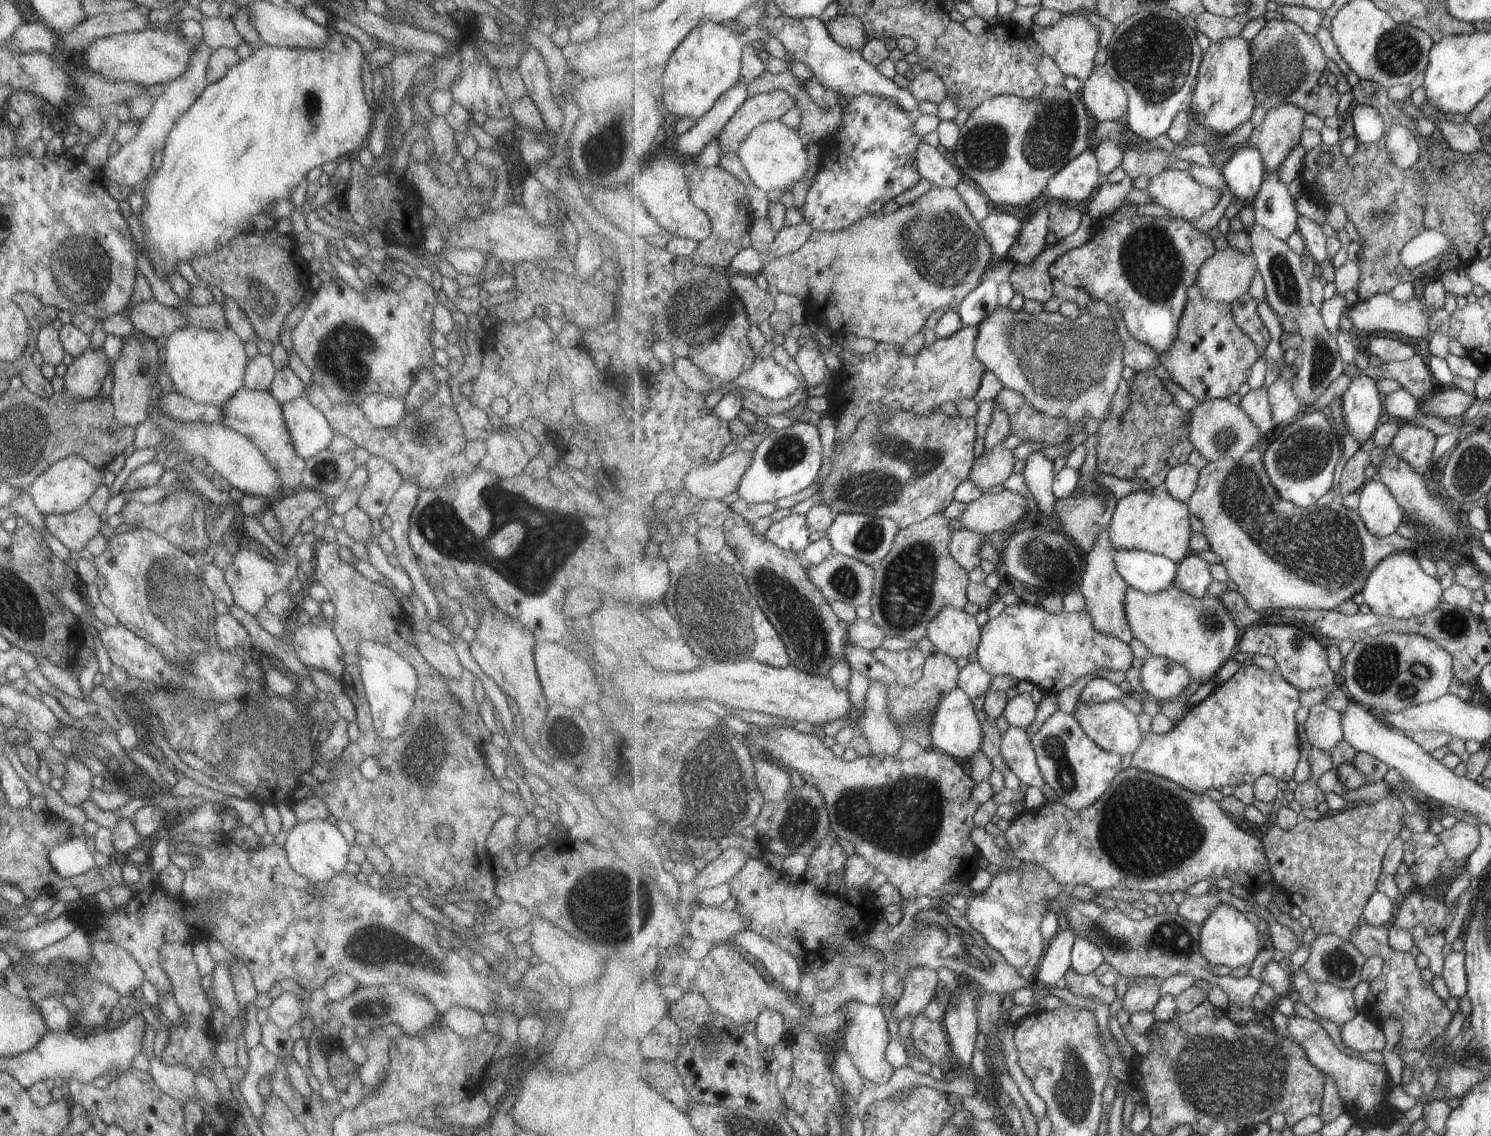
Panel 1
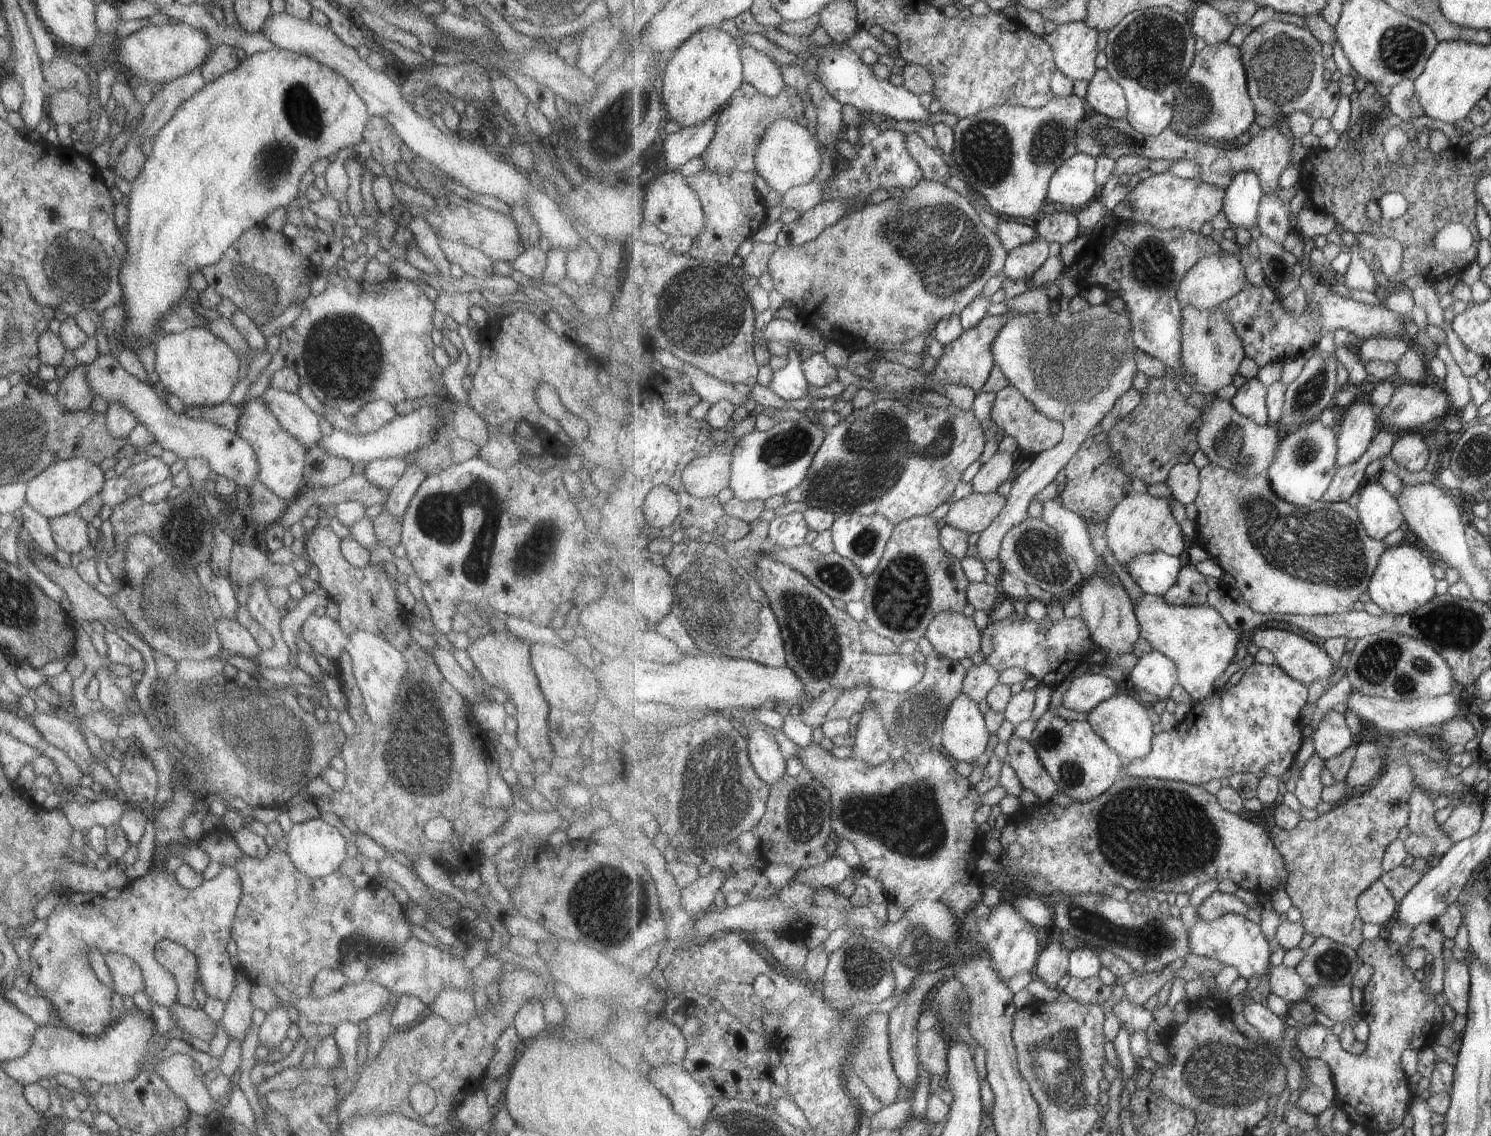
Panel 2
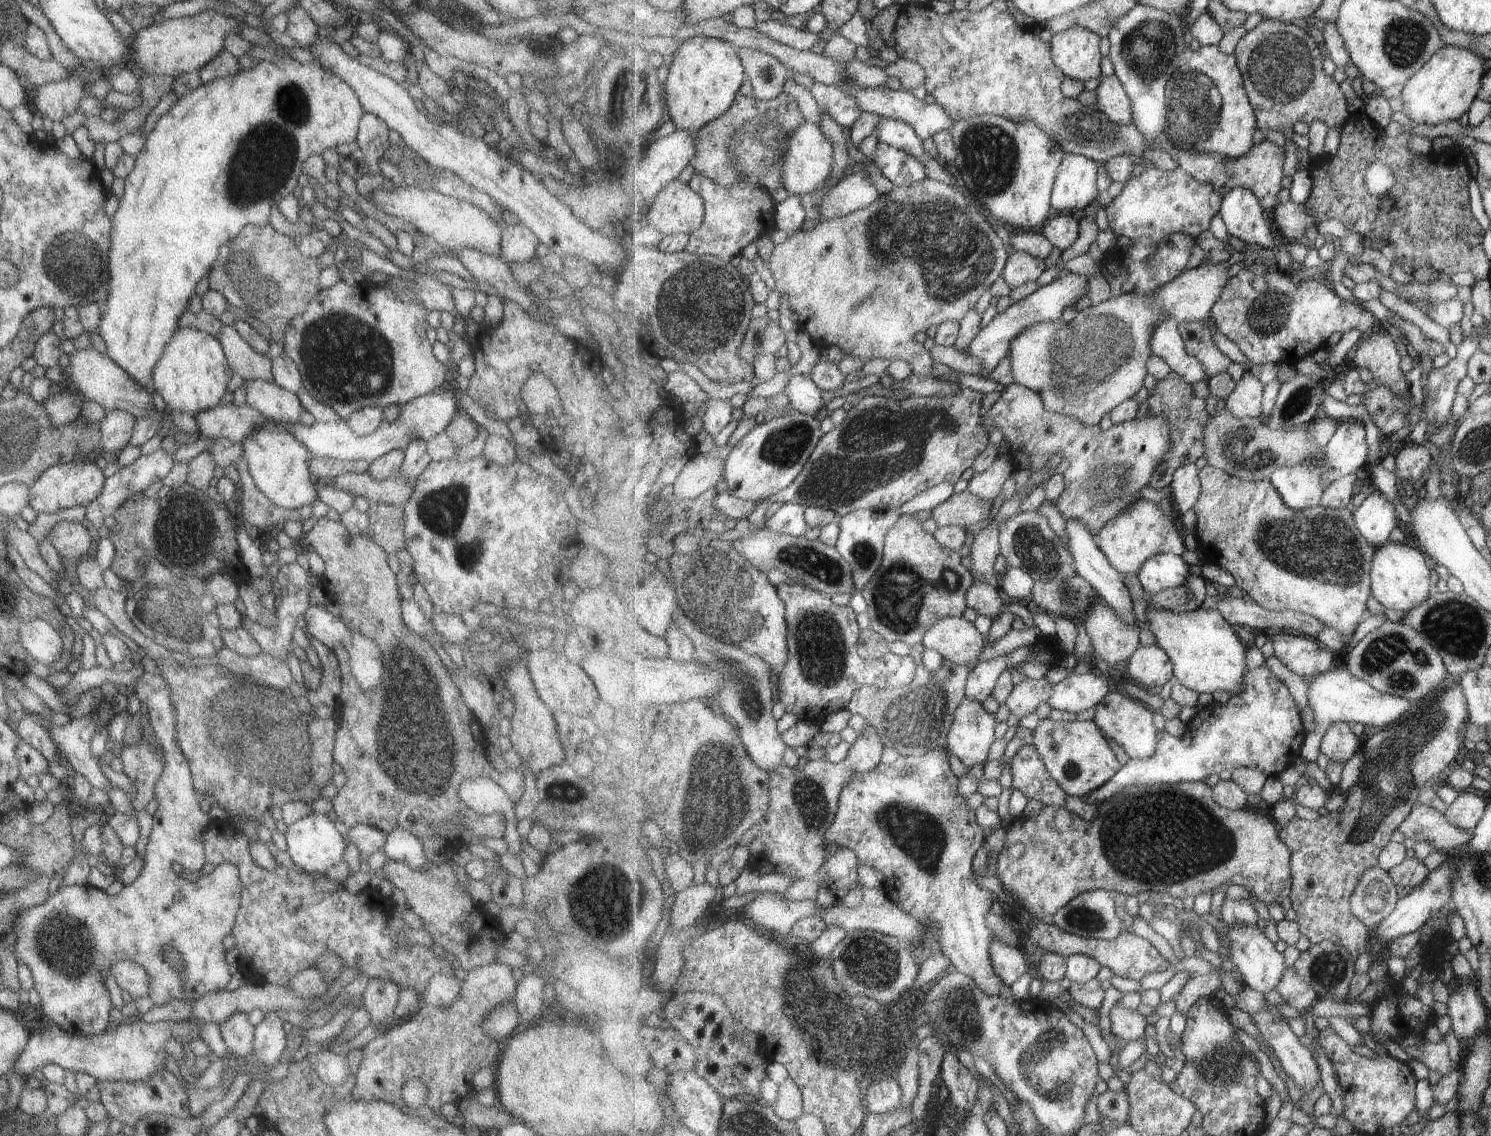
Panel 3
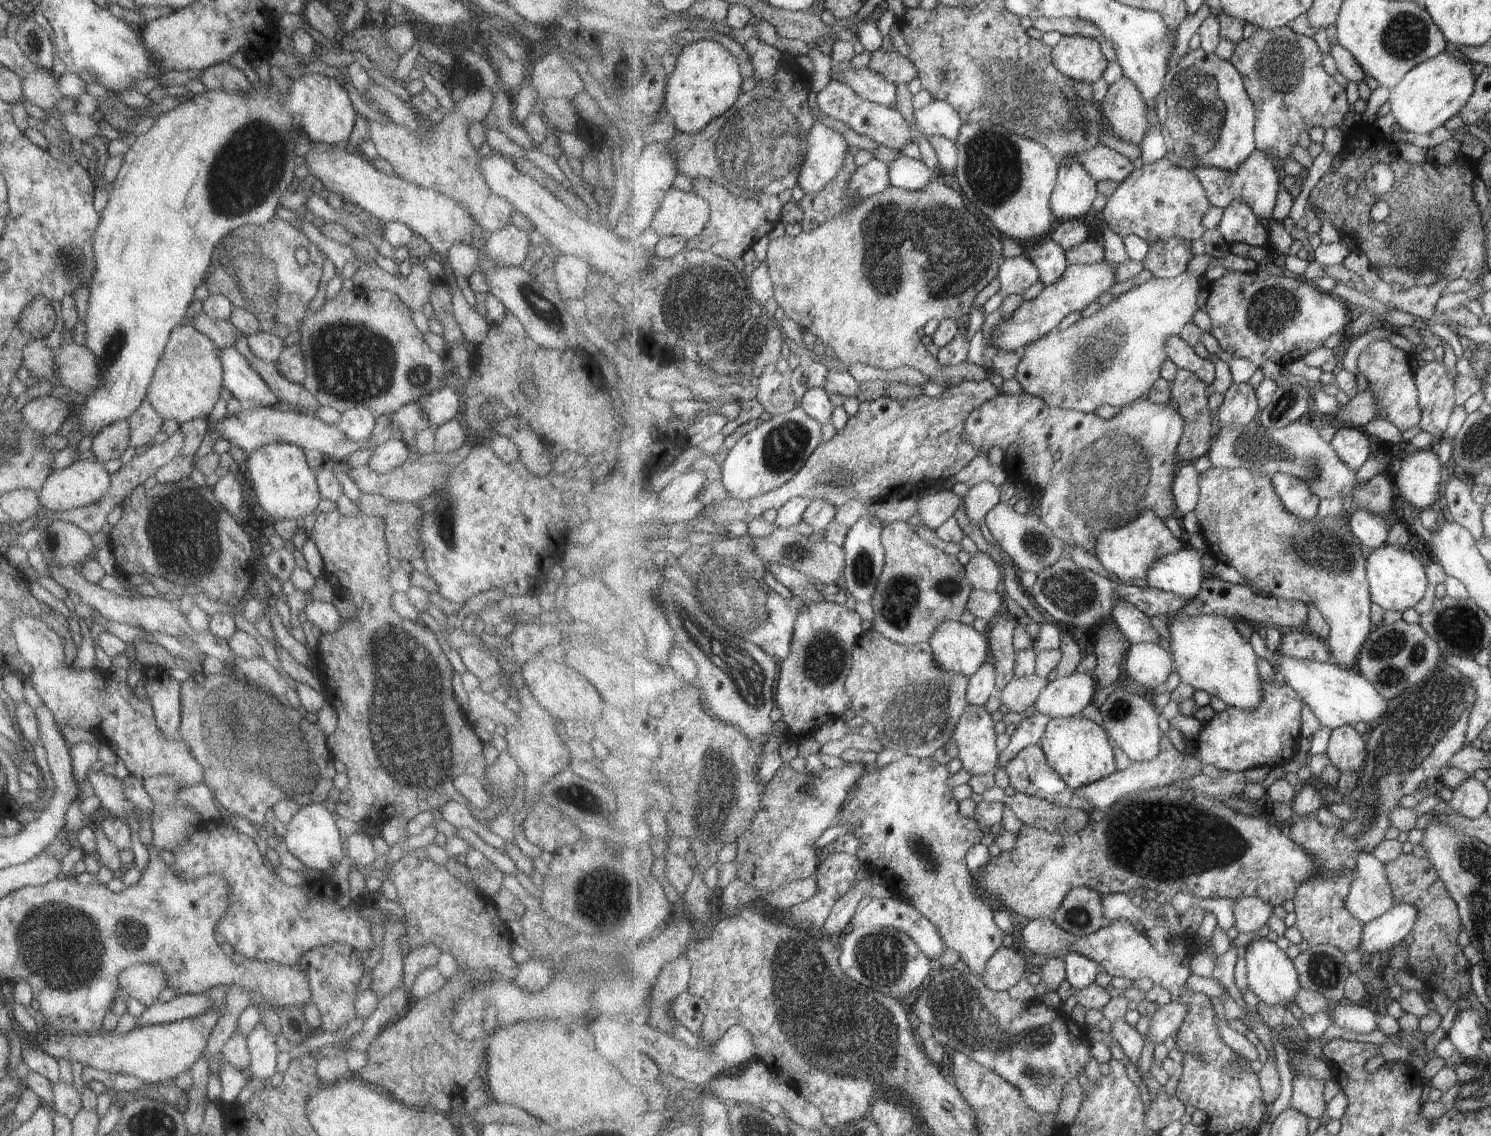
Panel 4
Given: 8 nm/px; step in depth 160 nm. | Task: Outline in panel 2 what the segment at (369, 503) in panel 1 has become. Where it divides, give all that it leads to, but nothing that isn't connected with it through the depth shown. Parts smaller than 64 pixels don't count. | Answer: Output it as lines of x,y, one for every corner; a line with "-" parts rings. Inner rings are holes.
403,456
375,459
365,465
362,476
372,486
390,490
403,474
405,466

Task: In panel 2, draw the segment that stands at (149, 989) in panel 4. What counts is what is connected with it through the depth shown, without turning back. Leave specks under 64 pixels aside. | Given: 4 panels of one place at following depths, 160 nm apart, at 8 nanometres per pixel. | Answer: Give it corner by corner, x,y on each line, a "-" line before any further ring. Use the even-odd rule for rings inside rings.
111,952
103,956
111,976
111,992
131,997
135,993
144,991
141,970
127,956

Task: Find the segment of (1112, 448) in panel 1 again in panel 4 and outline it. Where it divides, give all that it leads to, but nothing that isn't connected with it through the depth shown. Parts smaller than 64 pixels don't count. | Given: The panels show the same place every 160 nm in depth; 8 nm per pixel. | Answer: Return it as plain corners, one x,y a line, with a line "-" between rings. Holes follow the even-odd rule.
1180,369
1177,378
1173,383
1170,383
1171,401
1169,405
1181,413
1181,416
1186,421
1183,438
1181,439
1178,448
1178,460
1187,460
1193,462
1199,456
1206,455
1214,441
1215,419
1212,418
1212,413
1209,412
1209,396
1207,396
1206,382
1203,382
1194,372

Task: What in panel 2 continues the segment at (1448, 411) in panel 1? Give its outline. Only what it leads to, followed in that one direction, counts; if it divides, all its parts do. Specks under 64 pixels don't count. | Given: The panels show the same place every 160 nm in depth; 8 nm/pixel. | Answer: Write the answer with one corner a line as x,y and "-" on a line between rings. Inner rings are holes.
1398,380
1395,382
1395,387
1396,389
1387,406
1377,410
1381,427
1392,429
1398,434
1415,432
1419,427
1427,427
1435,418
1448,422
1455,417
1449,396
1444,390

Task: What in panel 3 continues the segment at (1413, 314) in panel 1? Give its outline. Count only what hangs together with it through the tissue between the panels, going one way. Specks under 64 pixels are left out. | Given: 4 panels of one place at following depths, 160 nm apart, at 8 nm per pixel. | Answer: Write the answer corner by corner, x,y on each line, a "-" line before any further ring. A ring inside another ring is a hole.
1251,268
1229,279
1210,314
1210,322
1236,342
1253,364
1285,362
1292,367
1301,358
1327,348
1331,334
1344,334
1353,329
1367,332
1375,319
1377,317
1363,304
1339,298
1325,281
1306,279
1297,290
1291,276
1281,270
1253,274

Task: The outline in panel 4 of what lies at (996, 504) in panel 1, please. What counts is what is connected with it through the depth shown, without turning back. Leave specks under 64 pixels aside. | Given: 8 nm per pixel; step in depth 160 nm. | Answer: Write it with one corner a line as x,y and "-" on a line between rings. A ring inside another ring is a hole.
942,490
929,495
921,494
918,503
921,520
929,529
936,531
964,506
964,498
951,490

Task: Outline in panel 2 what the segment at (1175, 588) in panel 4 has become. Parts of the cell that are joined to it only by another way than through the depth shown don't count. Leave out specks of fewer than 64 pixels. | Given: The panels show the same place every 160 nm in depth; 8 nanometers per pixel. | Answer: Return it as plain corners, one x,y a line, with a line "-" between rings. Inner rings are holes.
1158,552
1139,555
1123,568
1144,593
1165,597
1178,584
1185,563
1185,557

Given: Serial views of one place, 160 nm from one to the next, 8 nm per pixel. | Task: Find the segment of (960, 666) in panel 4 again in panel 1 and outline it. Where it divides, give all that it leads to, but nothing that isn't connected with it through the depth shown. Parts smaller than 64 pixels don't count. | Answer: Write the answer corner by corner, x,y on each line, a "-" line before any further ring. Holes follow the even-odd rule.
954,607
945,608
928,628
931,643
952,658
967,659
977,653
981,641
981,628
975,616

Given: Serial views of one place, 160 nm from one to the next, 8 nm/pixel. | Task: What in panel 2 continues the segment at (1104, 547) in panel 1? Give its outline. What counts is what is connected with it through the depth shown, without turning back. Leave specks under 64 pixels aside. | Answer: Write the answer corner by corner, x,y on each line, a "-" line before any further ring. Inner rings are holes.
1117,574
1095,576
1080,586
1082,620
1090,629
1092,639
1100,651
1120,656
1133,653
1135,642
1142,637
1139,618
1135,614
1133,600
1123,588

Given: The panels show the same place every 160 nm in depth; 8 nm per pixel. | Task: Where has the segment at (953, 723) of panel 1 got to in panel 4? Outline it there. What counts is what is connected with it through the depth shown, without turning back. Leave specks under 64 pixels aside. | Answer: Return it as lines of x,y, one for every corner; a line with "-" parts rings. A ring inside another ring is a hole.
970,705
960,718
952,739
958,746
958,758
963,768
972,774
1000,773
998,762
1001,752
998,749
998,735
995,720
983,706

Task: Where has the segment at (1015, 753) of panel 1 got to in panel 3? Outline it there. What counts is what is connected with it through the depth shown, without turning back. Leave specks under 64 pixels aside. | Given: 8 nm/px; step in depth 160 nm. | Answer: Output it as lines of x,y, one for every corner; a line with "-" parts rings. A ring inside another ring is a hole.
1034,744
1024,746
1012,762
1013,787
1046,807
1063,807
1067,792
1054,779

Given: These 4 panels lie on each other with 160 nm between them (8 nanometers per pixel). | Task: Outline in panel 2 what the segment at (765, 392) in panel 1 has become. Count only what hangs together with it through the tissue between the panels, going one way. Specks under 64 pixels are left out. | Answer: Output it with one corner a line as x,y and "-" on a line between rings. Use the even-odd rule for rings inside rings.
793,345
788,347
788,365
773,372
772,381
767,388
781,399
793,401
805,398
811,390
811,384
803,371
803,350

